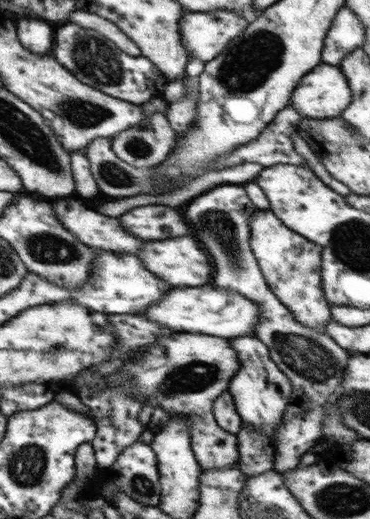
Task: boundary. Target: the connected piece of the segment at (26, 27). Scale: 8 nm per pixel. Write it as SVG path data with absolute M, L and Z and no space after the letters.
M28 17L26 19L18 19L17 33L18 37L22 37L22 41L26 41L26 49L34 49L34 53L50 55L53 48L53 36L55 34L55 26L48 21L39 19L38 17Z

